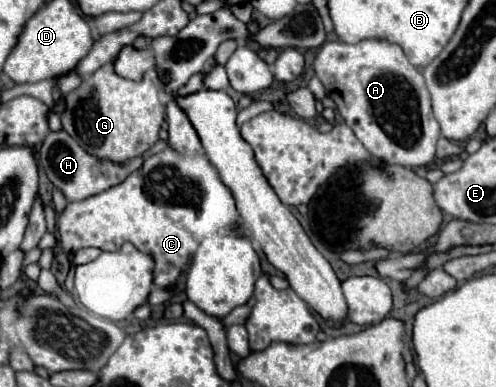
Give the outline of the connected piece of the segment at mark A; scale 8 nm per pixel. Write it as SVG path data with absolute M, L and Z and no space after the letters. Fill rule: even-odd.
M363 40L357 44L325 42L313 62L327 96L335 100L345 124L361 144L379 160L405 168L429 166L441 136L431 110L431 96L423 74L409 64L407 56L385 40Z

